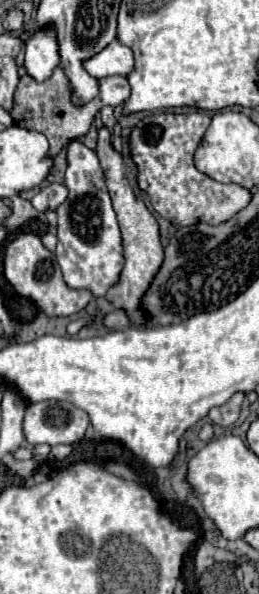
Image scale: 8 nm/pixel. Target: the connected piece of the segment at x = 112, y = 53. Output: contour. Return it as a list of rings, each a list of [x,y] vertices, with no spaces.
[[[113,40],[105,50],[89,58],[83,66],[91,76],[97,78],[107,78],[115,74],[127,76],[127,72],[135,68],[135,54],[125,44],[119,44],[119,40]]]

